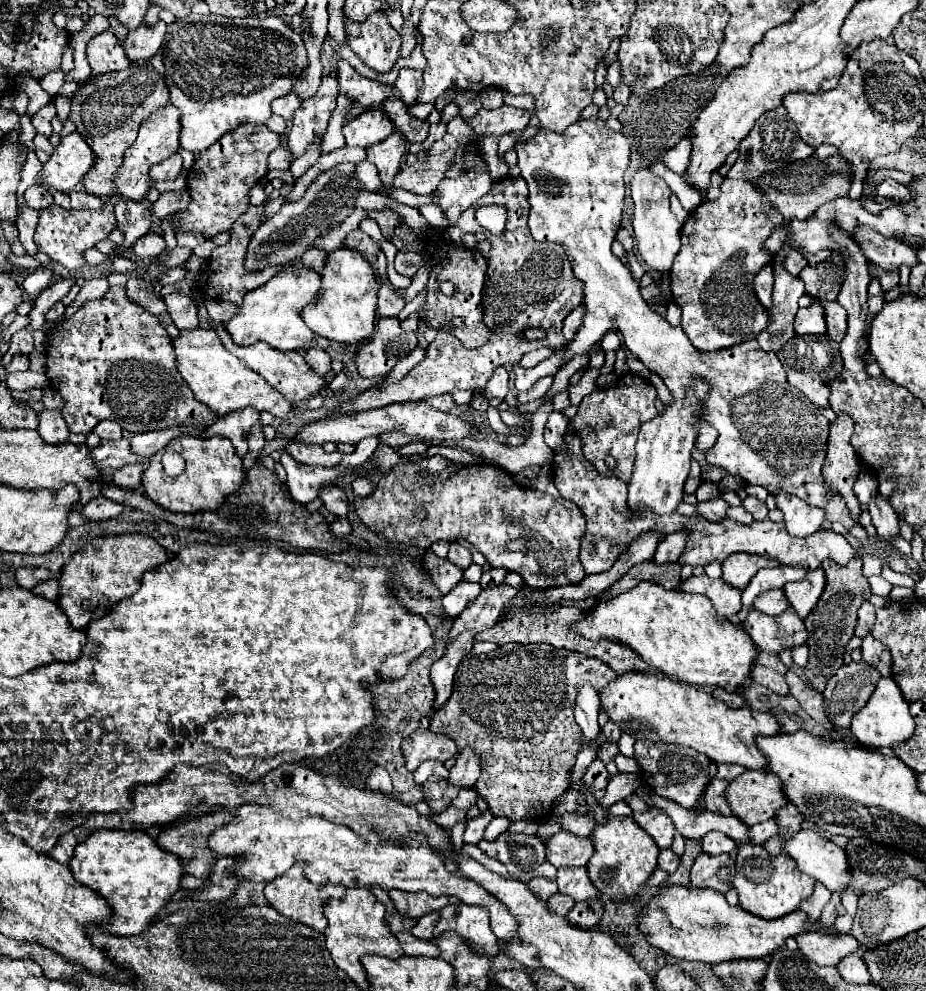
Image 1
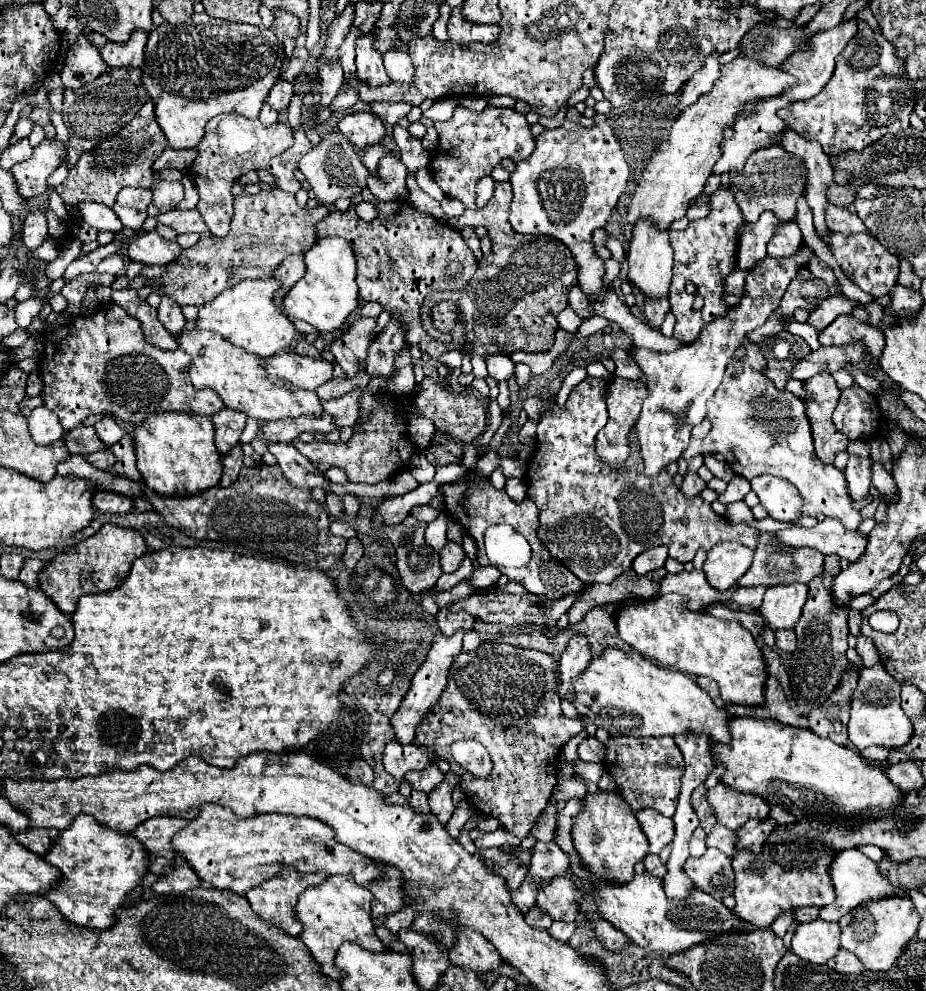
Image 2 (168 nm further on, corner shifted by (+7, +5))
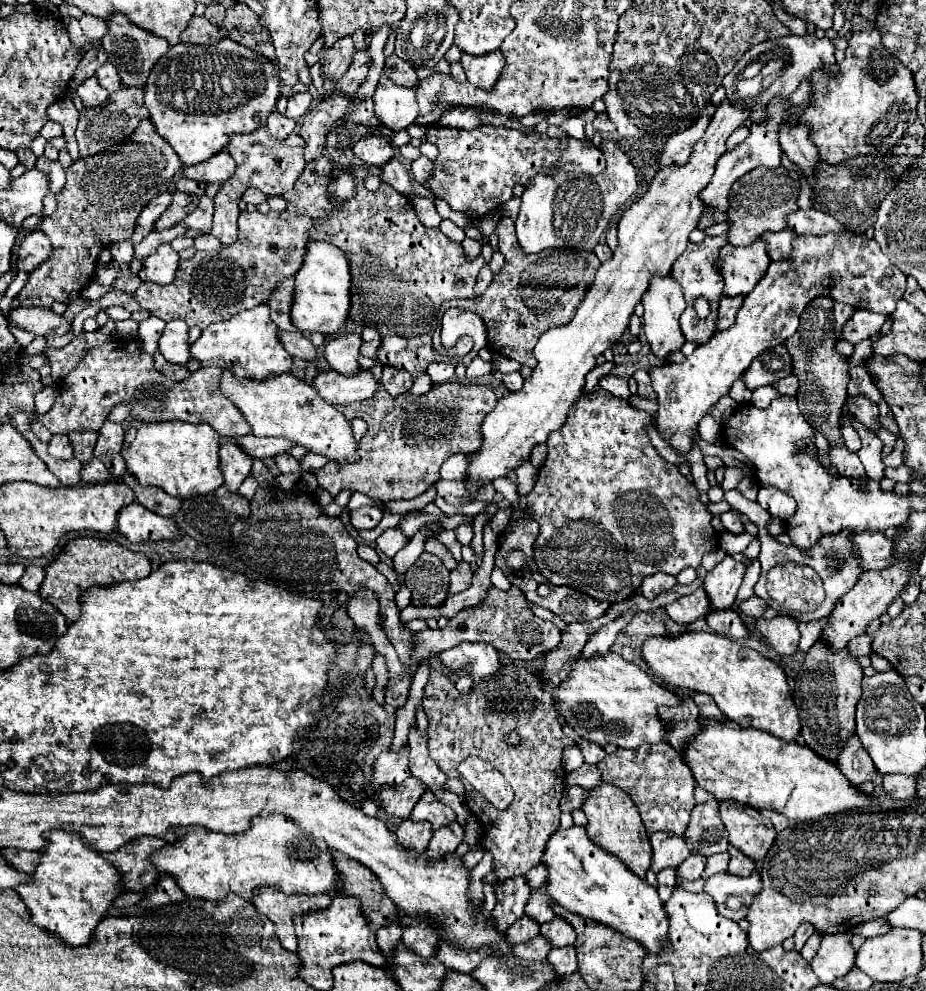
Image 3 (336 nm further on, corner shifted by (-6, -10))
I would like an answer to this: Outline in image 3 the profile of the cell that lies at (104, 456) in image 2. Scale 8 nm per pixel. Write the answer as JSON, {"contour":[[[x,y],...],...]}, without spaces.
{"contour":[[[91,459],[91,463],[85,463],[85,465],[83,465],[81,479],[83,479],[83,483],[105,483],[105,481],[111,481],[111,479],[115,479],[115,477],[113,477],[113,473],[105,467],[103,461]]]}

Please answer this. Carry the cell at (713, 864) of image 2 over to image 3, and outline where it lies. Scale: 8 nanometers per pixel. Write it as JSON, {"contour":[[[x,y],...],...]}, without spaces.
{"contour":[[[723,871],[719,875],[713,875],[705,881],[703,891],[709,893],[721,915],[729,919],[743,919],[747,915],[747,907],[753,901],[753,895],[759,893],[761,887],[761,877],[755,871],[749,877],[739,877],[729,871]]]}

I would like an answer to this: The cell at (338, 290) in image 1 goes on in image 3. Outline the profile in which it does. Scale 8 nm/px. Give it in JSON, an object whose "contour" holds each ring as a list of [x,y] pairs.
{"contour":[[[311,241],[307,245],[305,263],[295,275],[295,301],[291,307],[293,325],[299,331],[333,337],[347,327],[349,309],[351,309],[351,265],[347,261],[347,255],[331,243]]]}

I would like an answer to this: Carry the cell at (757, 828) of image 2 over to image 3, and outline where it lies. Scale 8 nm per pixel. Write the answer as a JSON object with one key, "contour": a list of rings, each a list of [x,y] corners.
{"contour":[[[729,847],[729,853],[731,853],[731,863],[727,869],[733,875],[751,875],[753,871],[757,871],[757,861],[751,857],[747,859],[747,855],[737,847]]]}

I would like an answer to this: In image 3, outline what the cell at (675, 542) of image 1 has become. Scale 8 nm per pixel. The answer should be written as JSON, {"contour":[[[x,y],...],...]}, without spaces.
{"contour":[[[655,573],[655,575],[647,577],[647,579],[643,579],[641,593],[643,593],[647,599],[655,599],[659,593],[669,591],[675,583],[677,583],[677,579],[675,579],[673,575],[667,575],[667,573]]]}

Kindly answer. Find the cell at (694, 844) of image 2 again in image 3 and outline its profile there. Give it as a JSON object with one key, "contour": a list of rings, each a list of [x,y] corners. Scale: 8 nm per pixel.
{"contour":[[[693,853],[685,863],[681,863],[681,865],[677,867],[679,881],[681,881],[681,879],[687,879],[687,881],[701,879],[701,875],[703,875],[703,871],[705,871],[705,861],[707,861],[705,855]]]}

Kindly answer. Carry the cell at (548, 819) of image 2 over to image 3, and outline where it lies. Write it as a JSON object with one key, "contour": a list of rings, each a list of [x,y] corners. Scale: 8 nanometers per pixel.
{"contour":[[[541,863],[541,865],[533,867],[525,877],[527,877],[529,885],[535,889],[535,887],[543,885],[543,879],[547,879],[547,875],[549,875],[549,869],[547,869],[547,865],[545,865],[545,863]]]}

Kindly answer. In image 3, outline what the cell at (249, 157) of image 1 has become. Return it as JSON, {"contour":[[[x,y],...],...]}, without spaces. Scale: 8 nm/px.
{"contour":[[[267,127],[253,131],[253,133],[237,133],[231,135],[227,143],[227,151],[237,163],[235,173],[221,185],[217,195],[213,197],[215,201],[215,215],[213,215],[213,229],[211,235],[217,237],[223,245],[231,245],[237,241],[237,217],[239,217],[239,201],[245,189],[255,187],[267,195],[283,195],[293,189],[297,177],[305,169],[305,159],[303,159],[303,137],[301,135],[289,135],[287,139],[275,139]]]}

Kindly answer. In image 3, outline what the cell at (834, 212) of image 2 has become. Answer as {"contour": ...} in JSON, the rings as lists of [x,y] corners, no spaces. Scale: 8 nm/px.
{"contour":[[[817,209],[809,211],[797,211],[795,215],[787,217],[789,229],[797,231],[799,235],[825,235],[825,233],[843,233],[845,227],[833,219],[831,215],[825,215]]]}

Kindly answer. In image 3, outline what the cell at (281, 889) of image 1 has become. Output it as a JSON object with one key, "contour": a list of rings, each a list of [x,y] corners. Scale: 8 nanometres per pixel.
{"contour":[[[257,887],[253,891],[253,905],[267,915],[275,923],[275,935],[279,937],[281,945],[289,951],[297,951],[297,935],[295,935],[295,915],[305,915],[311,911],[319,911],[329,903],[331,897],[297,897],[285,895],[275,887]]]}

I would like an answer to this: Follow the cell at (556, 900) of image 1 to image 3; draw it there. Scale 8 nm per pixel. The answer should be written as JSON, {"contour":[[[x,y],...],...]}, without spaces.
{"contour":[[[539,933],[535,939],[515,945],[515,955],[521,959],[533,959],[533,961],[545,961],[545,957],[549,955],[549,951],[553,949],[553,945]]]}

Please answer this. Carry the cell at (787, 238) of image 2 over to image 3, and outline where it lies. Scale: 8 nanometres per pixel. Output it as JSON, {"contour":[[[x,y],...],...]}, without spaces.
{"contour":[[[783,229],[783,231],[777,231],[777,233],[763,235],[763,239],[769,243],[767,253],[771,255],[771,259],[773,261],[783,261],[783,259],[791,257],[791,247],[793,247],[795,237],[799,237],[799,235],[791,229]]]}

